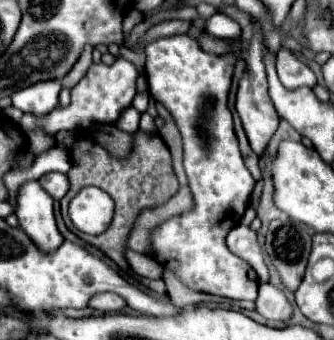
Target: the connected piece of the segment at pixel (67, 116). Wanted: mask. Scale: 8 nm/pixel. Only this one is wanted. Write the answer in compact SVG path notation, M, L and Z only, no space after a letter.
M116 60L114 64L92 64L86 76L72 88L72 102L66 108L56 108L54 112L46 116L34 116L24 114L20 120L20 126L24 132L42 128L50 134L62 132L62 130L74 130L74 128L86 128L92 122L112 124L118 114L132 104L132 98L136 94L136 78L140 76L138 68L128 60Z

